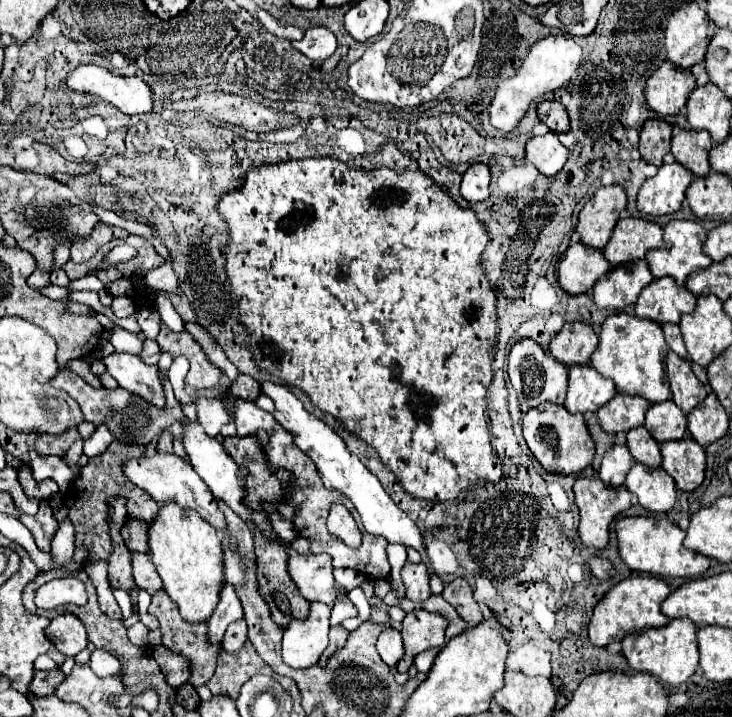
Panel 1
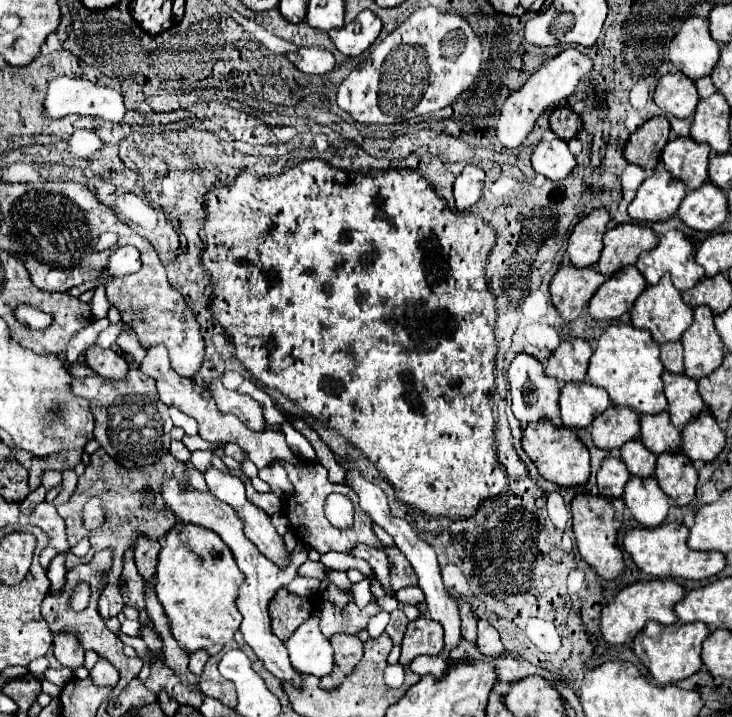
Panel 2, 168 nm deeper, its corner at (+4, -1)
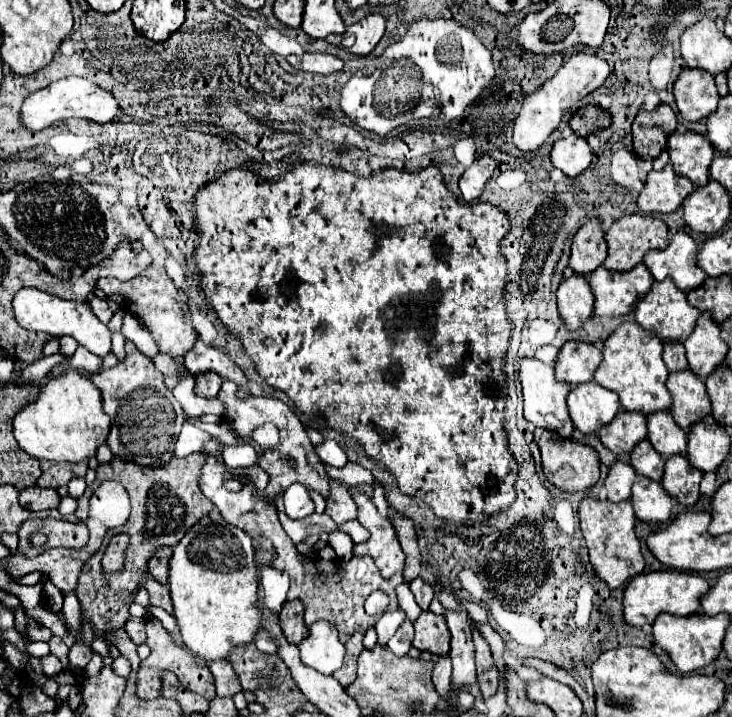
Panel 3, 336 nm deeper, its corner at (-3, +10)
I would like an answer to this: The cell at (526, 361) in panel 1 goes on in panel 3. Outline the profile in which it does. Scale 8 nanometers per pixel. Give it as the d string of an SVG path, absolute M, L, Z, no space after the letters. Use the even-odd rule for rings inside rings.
M525 357L519 361L519 381L523 385L523 415L529 423L533 423L535 427L541 429L553 429L559 437L571 437L573 431L573 421L569 419L569 411L565 405L567 393L571 391L571 387L567 383L559 383L555 379L553 367L535 359L535 357Z

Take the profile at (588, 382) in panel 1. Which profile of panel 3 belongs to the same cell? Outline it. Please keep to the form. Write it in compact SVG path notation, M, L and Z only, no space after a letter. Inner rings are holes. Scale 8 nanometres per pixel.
M597 381L573 387L567 397L567 407L573 425L581 433L597 433L603 425L611 423L621 409L617 393L601 387Z

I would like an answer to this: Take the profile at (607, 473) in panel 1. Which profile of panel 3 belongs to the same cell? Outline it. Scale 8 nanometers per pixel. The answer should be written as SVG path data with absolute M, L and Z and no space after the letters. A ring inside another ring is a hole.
M613 461L609 465L609 475L605 479L605 489L607 489L607 497L613 501L613 503L619 503L619 501L625 501L629 499L631 495L631 485L635 483L637 479L637 473L635 469L629 465L629 463L623 463L623 461Z

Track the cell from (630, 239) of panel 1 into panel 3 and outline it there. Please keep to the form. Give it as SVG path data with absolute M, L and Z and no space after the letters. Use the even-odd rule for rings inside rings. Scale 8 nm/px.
M625 215L605 233L609 247L605 269L627 271L641 263L649 249L663 249L669 243L667 225L651 215Z

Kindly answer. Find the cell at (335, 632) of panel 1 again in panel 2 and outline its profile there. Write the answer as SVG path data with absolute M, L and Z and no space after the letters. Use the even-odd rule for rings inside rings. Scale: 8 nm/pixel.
M336 634L332 636L332 648L334 648L334 660L336 666L330 676L324 676L320 680L322 690L332 690L342 684L342 680L352 674L352 668L362 660L362 642L358 636L348 634Z

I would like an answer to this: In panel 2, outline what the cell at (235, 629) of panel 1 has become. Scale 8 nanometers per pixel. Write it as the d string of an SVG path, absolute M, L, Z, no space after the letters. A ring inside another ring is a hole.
M178 524L162 544L154 590L170 620L170 632L186 652L206 650L208 656L214 656L234 638L242 622L236 596L244 574L236 566L236 560L232 560L224 540L208 528Z

